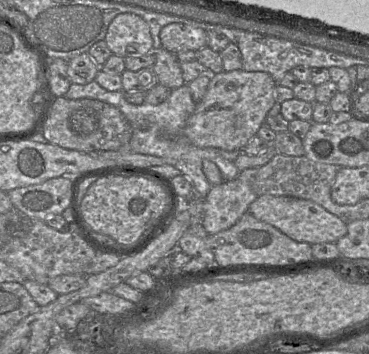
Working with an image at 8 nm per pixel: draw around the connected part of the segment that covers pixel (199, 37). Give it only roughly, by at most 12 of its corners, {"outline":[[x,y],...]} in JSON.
{"outline":[[169,23],[159,36],[172,54],[207,46],[206,31]]}

